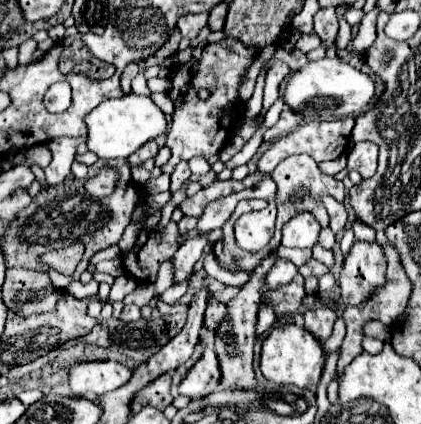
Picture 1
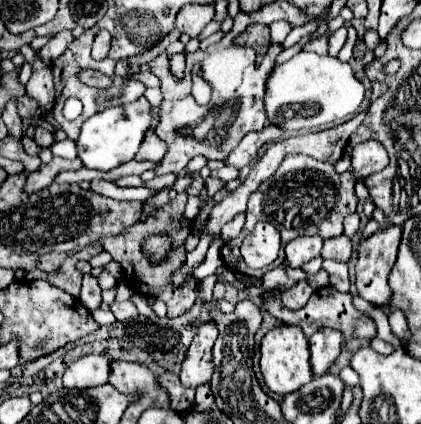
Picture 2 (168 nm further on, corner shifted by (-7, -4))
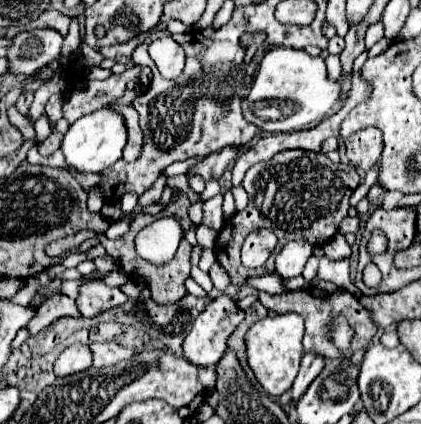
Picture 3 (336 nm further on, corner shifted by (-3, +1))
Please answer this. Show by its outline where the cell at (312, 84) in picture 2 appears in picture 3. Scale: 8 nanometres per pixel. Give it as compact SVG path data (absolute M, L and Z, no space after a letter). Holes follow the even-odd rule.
M272 48L264 54L248 98L242 102L244 118L266 132L296 132L316 126L342 100L342 86L330 80L322 56L310 56L306 50Z

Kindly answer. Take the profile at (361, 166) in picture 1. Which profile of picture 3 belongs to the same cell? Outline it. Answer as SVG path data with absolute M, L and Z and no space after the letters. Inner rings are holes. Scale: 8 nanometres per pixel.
M366 128L352 134L346 142L346 156L352 166L368 172L382 154L382 134L378 128Z

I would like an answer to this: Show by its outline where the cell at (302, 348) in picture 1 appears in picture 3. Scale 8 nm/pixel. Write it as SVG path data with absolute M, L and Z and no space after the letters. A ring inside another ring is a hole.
M284 314L274 318L264 318L256 322L246 334L246 348L248 348L248 364L254 370L258 382L266 390L268 396L280 396L292 388L294 378L300 368L302 360L302 334L304 334L304 320L298 314Z

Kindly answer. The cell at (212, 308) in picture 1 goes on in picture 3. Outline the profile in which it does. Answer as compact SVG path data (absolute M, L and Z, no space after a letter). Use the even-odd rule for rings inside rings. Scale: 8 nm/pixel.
M214 262L212 264L212 268L210 268L210 278L212 278L212 282L214 282L214 288L216 290L224 290L228 284L230 284L230 278L228 278L228 272L218 264L218 262Z

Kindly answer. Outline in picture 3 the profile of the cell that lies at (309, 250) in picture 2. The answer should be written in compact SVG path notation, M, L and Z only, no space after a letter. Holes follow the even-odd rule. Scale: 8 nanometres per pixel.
M300 240L288 242L282 248L282 252L276 256L276 272L284 278L300 276L312 252L314 252L314 246L310 242L300 242Z

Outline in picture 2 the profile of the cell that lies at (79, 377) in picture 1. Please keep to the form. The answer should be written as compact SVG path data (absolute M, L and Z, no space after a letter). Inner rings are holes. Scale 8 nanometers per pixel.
M84 355L68 365L64 371L64 387L96 387L108 381L108 359L104 355Z

